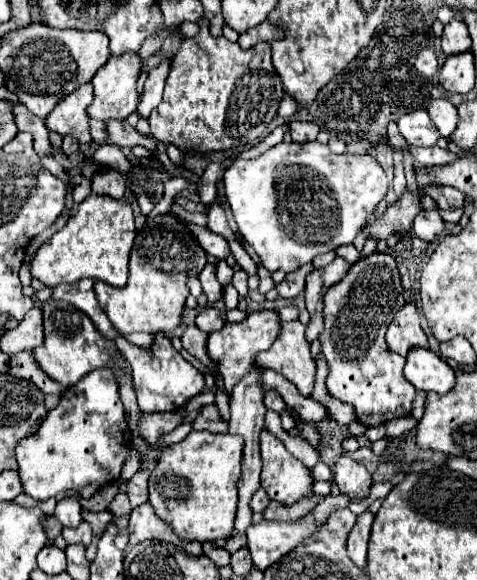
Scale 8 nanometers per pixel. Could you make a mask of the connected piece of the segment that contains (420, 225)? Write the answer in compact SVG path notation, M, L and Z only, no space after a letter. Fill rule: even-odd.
M437 209L433 211L419 211L419 215L415 217L415 223L413 223L413 231L419 239L423 241L433 241L435 237L441 235L445 223L439 215Z

